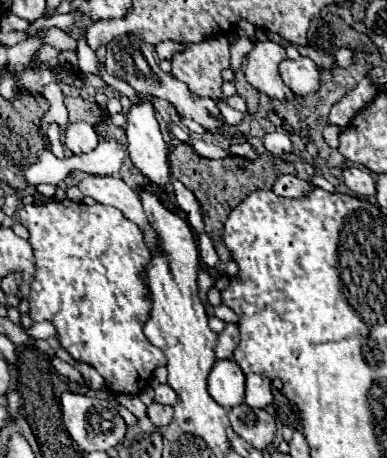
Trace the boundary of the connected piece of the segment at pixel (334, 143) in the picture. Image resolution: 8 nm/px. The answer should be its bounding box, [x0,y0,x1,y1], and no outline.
[322,125,344,149]

